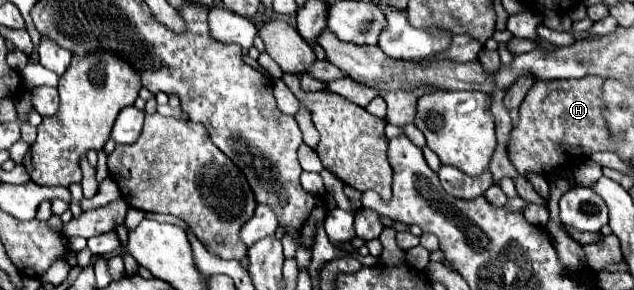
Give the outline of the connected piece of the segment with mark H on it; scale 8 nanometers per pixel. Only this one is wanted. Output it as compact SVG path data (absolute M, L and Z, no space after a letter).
M582 77L582 79L554 79L554 81L536 81L526 93L520 105L520 123L512 129L508 141L508 155L514 167L524 171L534 171L548 175L552 169L562 167L572 157L588 157L596 151L604 151L606 143L606 121L602 119L602 79L600 77Z

